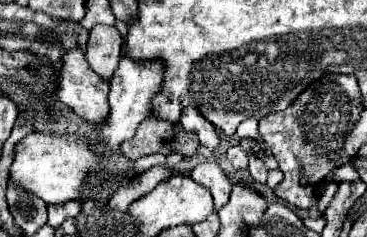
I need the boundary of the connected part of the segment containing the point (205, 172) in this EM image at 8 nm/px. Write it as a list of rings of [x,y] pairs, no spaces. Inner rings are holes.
[[[206,160],[202,164],[198,164],[192,174],[190,174],[198,184],[204,184],[212,196],[214,196],[214,204],[216,204],[216,210],[222,208],[230,196],[230,190],[232,190],[232,182],[228,178],[228,174],[222,170],[222,166],[214,160]]]

